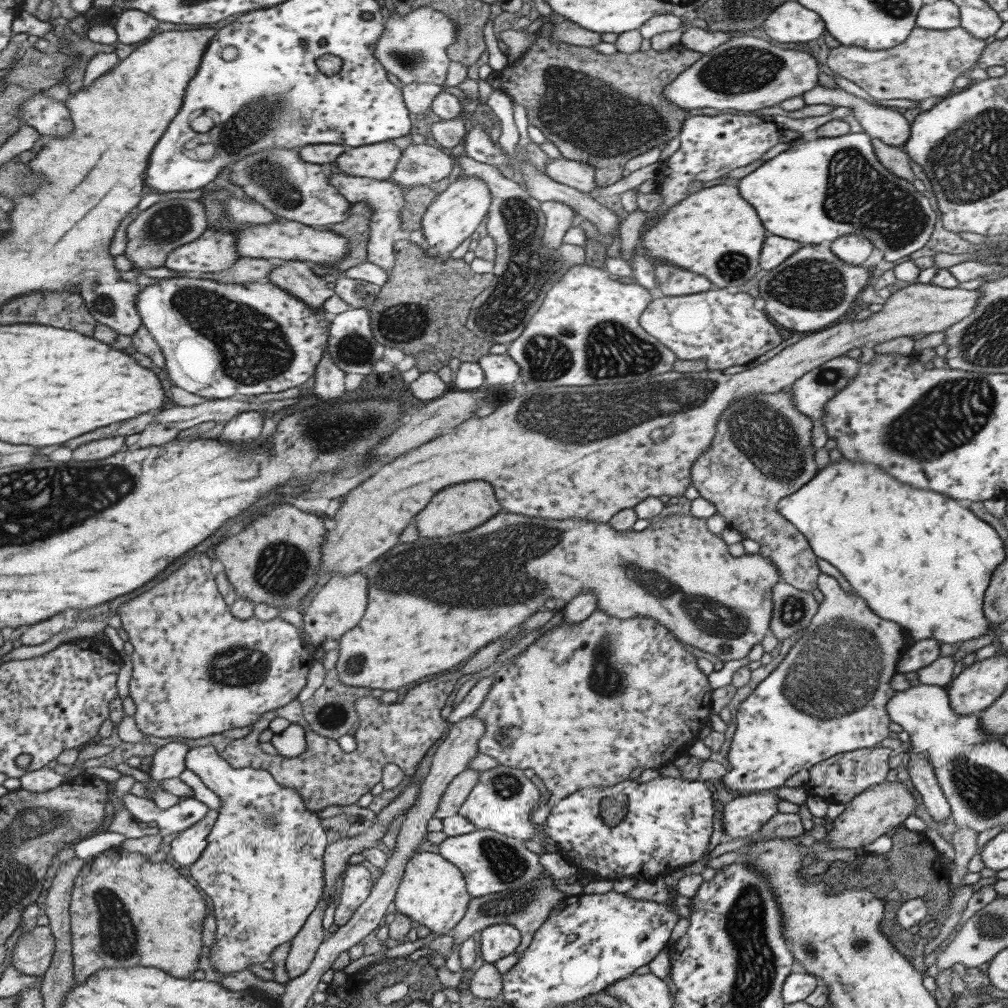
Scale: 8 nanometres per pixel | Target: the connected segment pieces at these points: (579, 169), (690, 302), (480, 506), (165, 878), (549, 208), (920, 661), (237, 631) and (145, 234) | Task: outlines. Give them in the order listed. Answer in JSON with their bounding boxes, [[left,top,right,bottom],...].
[[545,159,598,193],[638,287,782,371],[412,481,503,538],[69,847,207,983],[539,202,576,249],[894,638,939,672],[117,554,314,738],[123,199,207,268]]

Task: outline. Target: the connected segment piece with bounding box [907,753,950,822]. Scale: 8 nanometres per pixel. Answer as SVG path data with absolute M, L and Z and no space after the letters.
M910 753L907 772L913 788L917 790L921 800L935 822L943 822L950 816L948 802L936 783L932 766L924 754Z

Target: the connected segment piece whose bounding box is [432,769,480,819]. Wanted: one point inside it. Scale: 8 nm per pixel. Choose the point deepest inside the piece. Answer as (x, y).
(459, 786)

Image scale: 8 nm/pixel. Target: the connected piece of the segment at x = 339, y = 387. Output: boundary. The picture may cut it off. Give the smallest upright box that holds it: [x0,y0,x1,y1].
[313,351,347,402]

